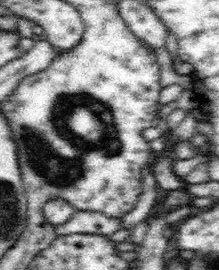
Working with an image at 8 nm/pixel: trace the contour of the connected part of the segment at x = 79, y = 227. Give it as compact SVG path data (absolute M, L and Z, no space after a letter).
M76 210L72 219L65 225L56 228L58 236L69 234L97 234L108 236L121 229L121 219L111 217L97 211Z

